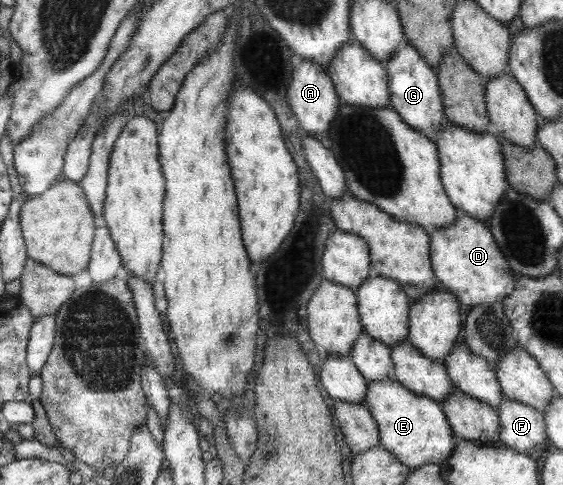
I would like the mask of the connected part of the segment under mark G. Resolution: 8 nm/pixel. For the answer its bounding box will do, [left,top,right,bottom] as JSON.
[383,43,444,141]

